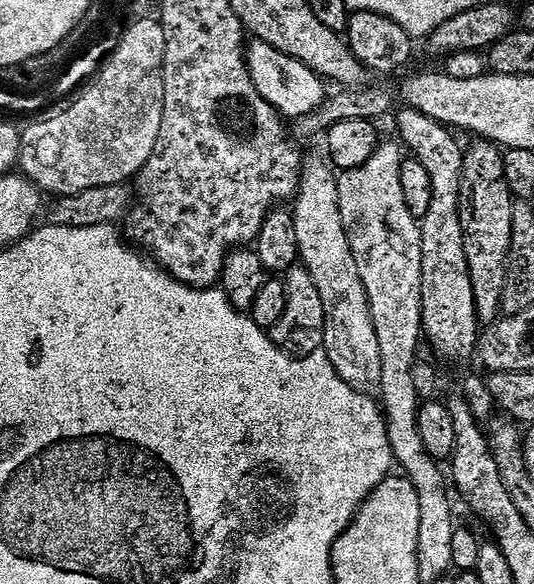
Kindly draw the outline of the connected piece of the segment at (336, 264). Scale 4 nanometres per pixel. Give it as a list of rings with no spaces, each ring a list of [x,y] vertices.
[[[313,159],[310,163],[308,160],[304,164],[301,172],[301,186],[297,188],[291,212],[300,262],[308,271],[311,281],[315,281],[315,286],[319,289],[319,295],[323,299],[323,310],[326,314],[323,346],[325,355],[331,361],[335,373],[339,373],[339,377],[343,377],[343,381],[347,381],[358,389],[376,388],[380,381],[381,371],[379,342],[375,335],[375,326],[372,324],[371,309],[368,308],[367,293],[364,292],[363,283],[359,277],[359,265],[355,265],[351,246],[347,241],[347,233],[343,229],[343,217],[339,217],[337,175],[328,162],[320,163],[319,160]]]

